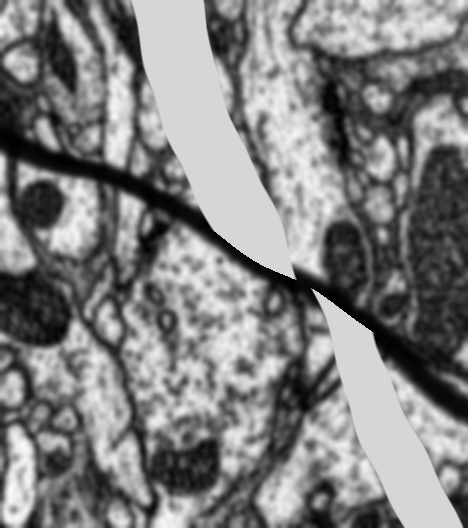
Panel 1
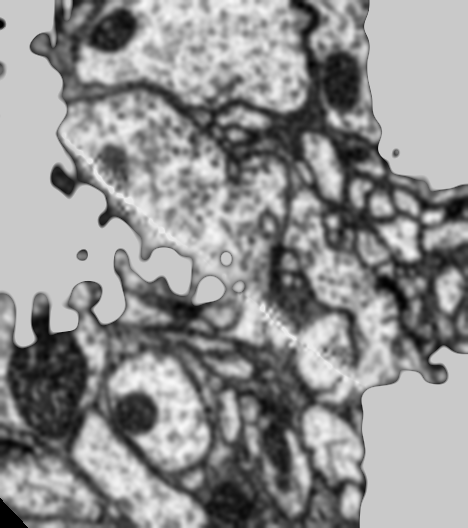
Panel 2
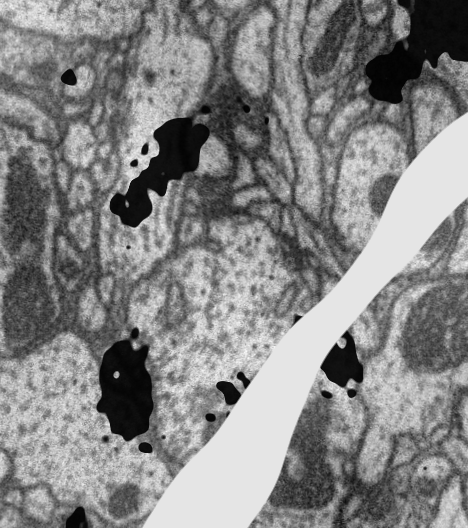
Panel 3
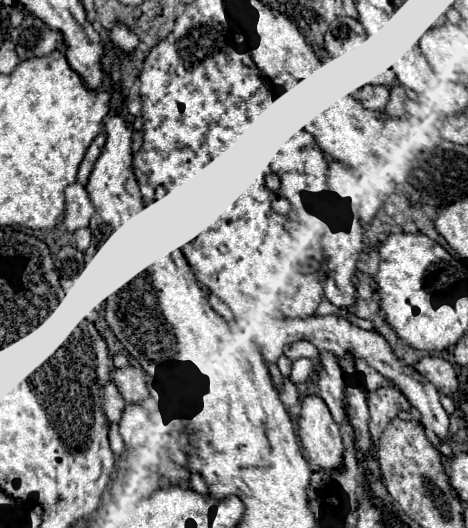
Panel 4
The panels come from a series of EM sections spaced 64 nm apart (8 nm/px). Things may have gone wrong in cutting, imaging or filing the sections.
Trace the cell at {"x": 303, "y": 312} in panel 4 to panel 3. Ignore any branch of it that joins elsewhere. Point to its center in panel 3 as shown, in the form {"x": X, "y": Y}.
{"x": 271, "y": 212}

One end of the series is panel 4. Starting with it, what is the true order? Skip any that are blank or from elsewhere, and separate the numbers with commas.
4, 1, 3, 2

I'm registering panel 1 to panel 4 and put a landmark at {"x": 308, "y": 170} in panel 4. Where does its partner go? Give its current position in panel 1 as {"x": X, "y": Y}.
{"x": 135, "y": 354}

